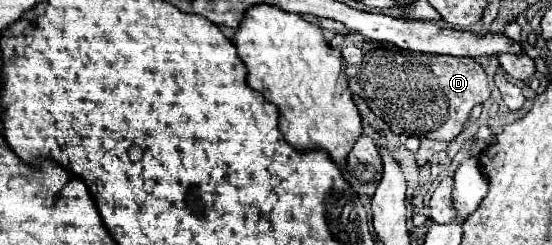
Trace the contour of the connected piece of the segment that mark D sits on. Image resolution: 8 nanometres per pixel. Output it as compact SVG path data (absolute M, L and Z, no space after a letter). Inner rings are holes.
M337 34L330 41L347 60L349 88L361 96L371 112L399 136L425 136L437 142L455 140L469 120L475 104L489 100L489 84L485 70L469 56L441 56L425 52L409 52L389 44L373 44L359 34Z

